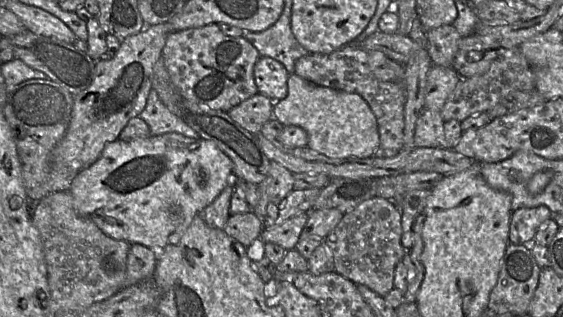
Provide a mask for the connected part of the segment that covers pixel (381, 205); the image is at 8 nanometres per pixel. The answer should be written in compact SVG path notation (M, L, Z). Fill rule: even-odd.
M374 197L345 214L323 243L333 255L336 272L385 297L394 288L395 268L404 257L401 237L400 210L390 200Z

